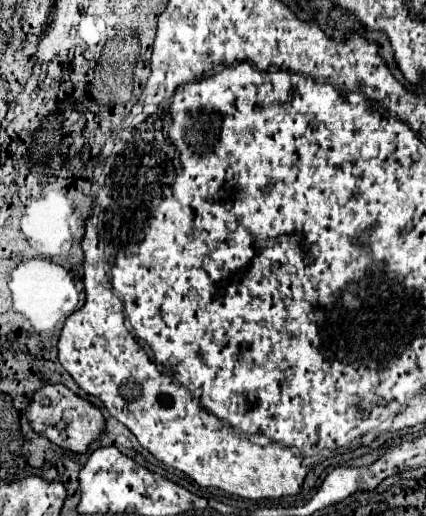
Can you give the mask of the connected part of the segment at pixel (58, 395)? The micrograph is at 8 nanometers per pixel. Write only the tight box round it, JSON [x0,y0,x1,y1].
[26,384,104,452]

